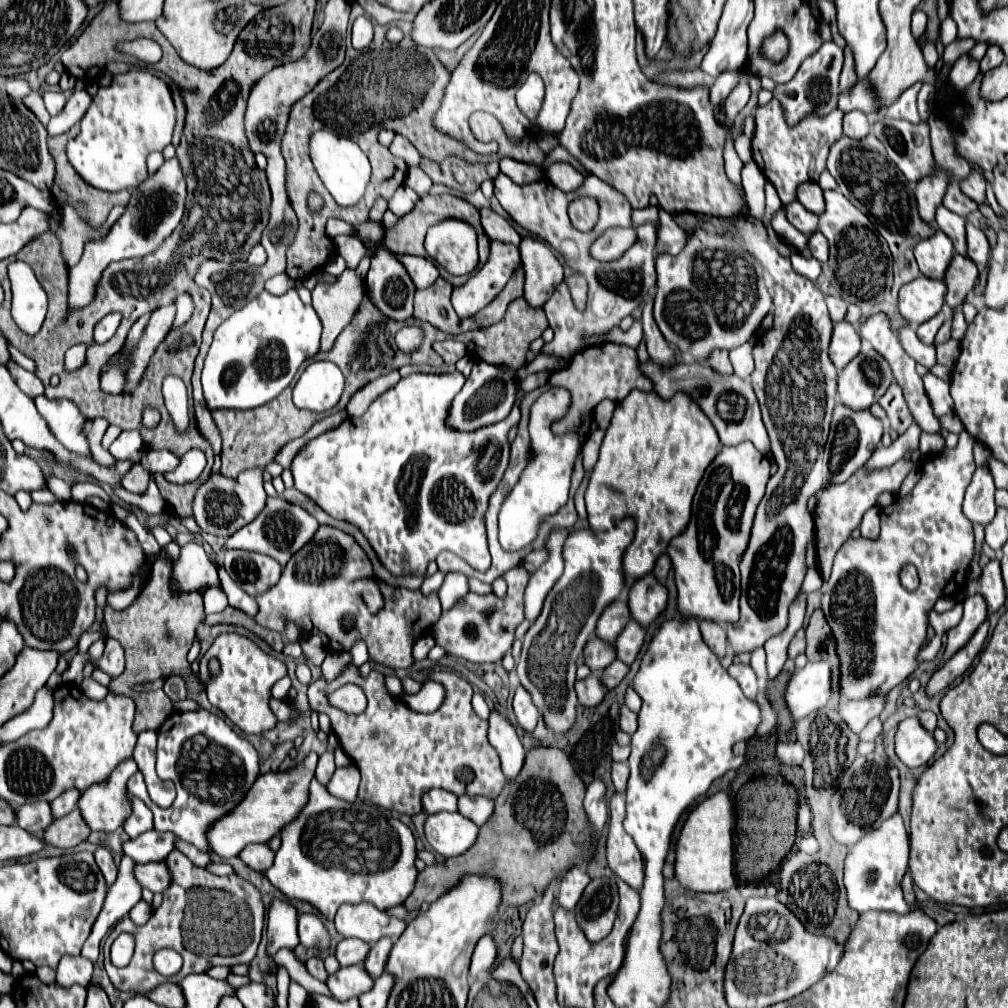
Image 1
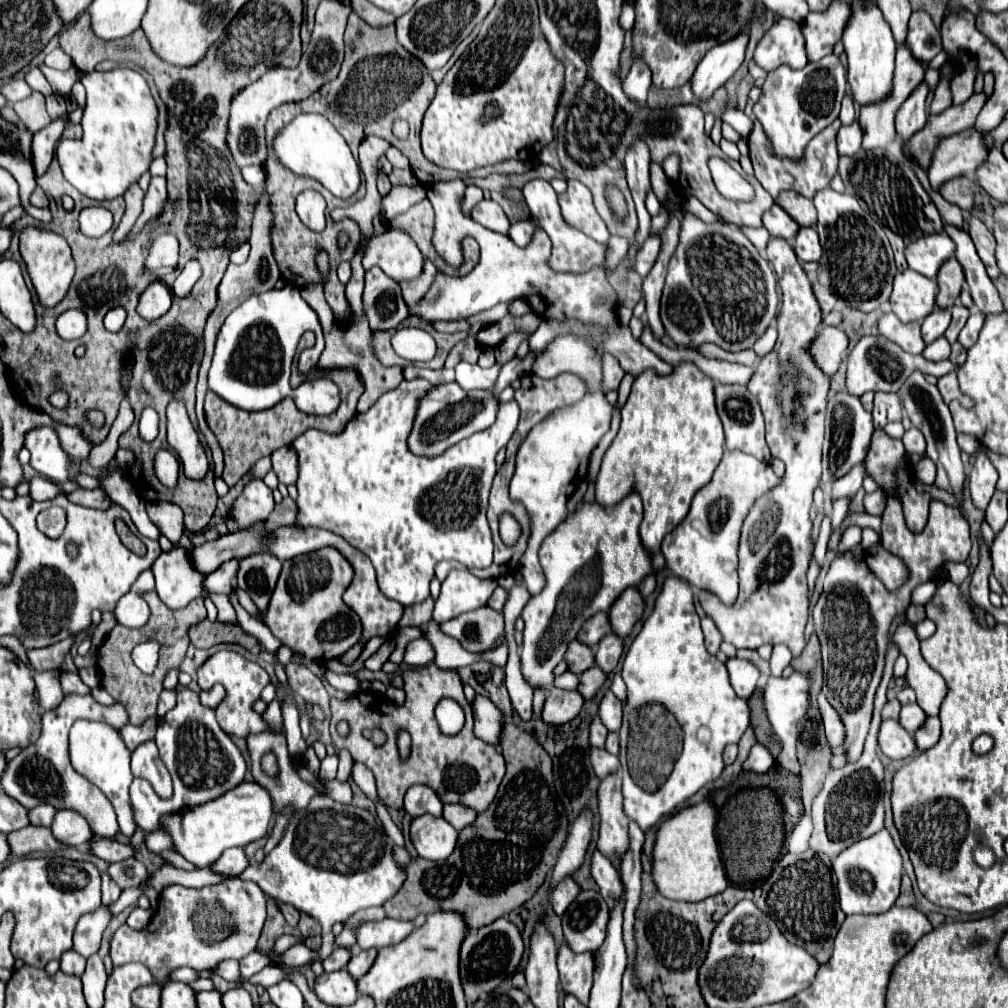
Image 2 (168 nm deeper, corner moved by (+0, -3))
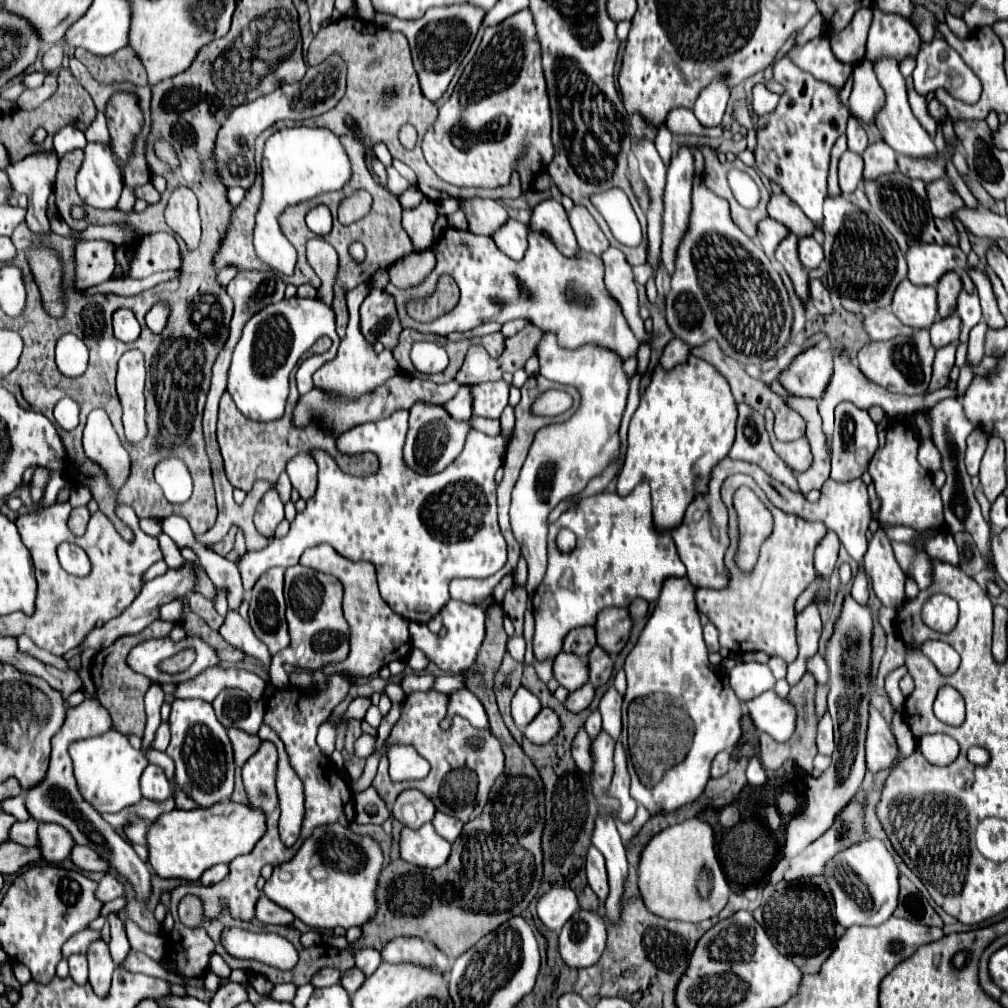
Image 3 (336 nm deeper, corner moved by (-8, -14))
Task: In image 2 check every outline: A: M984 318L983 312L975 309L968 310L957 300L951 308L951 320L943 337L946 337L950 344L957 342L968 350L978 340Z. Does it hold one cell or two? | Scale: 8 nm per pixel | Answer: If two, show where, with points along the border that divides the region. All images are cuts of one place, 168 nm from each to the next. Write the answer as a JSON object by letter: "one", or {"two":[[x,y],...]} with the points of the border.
{"A":{"two":[[971,310],[963,327],[957,334],[957,341]]}}

